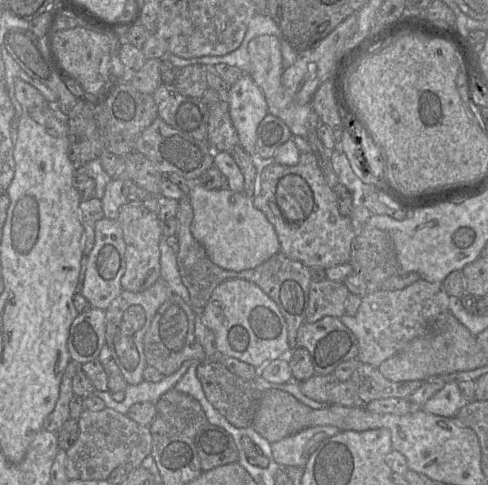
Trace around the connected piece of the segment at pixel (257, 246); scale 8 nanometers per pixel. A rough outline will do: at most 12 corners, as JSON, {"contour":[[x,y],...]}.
{"contour":[[191,182],[191,233],[231,271],[280,251],[253,198]]}

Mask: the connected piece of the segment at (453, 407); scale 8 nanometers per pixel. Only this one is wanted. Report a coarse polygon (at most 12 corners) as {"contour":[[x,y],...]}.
{"contour":[[451,381],[420,409],[454,418],[469,401]]}

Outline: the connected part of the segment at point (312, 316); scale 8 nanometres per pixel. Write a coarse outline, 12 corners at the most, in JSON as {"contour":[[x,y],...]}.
{"contour":[[312,281],[306,322],[342,317],[349,290],[342,282]]}

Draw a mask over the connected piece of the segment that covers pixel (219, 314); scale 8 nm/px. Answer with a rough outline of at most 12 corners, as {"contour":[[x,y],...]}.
{"contour":[[222,282],[202,311],[216,349],[260,369],[290,351],[255,283]]}

